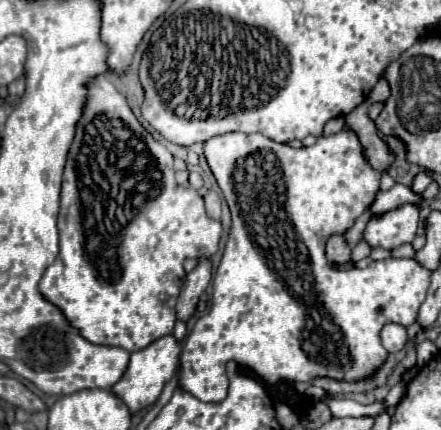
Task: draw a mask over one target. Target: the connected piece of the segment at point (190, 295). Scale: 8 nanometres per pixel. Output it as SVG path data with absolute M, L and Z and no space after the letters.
M200 258L200 264L186 276L182 292L178 296L178 302L176 302L176 318L178 320L182 320L182 322L190 320L202 292L210 284L210 278L212 278L212 264L210 264L210 260Z

